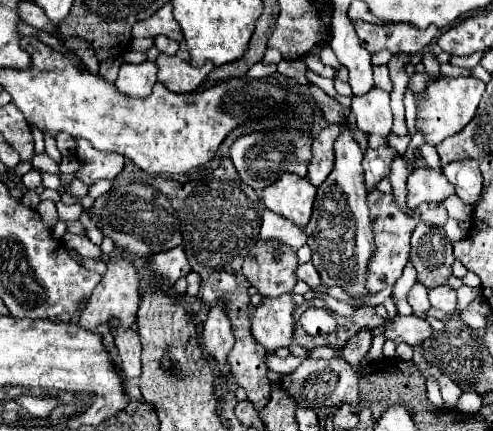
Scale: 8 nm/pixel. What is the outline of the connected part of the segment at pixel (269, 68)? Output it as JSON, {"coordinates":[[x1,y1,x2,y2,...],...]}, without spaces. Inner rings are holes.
{"coordinates":[[255,63,255,65,249,69,247,77,249,77,249,79,265,79,265,77,275,75,275,73,277,73,277,65,275,65,275,63,269,63,269,65]]}

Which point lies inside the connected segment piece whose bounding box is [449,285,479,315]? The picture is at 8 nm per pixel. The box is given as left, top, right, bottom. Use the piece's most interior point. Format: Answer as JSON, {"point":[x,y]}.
{"point":[465,295]}

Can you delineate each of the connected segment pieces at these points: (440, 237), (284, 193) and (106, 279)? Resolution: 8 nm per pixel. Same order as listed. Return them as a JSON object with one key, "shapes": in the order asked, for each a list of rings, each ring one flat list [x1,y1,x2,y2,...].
{"shapes":[[[417,223,411,235,409,261,417,269,417,281,425,287,439,287,451,277,453,243,445,237,443,227]],[[285,173,273,185,263,189,263,203,269,211,291,219,295,225,305,227,311,219,317,187,309,179]],[[115,255,107,261,107,273,101,277,101,283,93,289,93,295,87,301,87,307,79,319,79,325,83,329,95,331,99,323,109,323,109,319,113,317,127,329,135,323,137,309,139,309,139,275,129,259]]]}

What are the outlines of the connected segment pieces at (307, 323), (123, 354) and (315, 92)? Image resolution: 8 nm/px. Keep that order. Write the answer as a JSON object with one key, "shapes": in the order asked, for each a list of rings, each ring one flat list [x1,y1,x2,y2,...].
{"shapes":[[[309,307,301,315,299,323,309,335,327,335,327,333,335,331,335,327,337,327,333,313,329,313,327,309,317,309,317,307]],[[117,327,117,331,113,333,115,337,115,345,119,349,119,361,121,361,121,369,125,373,127,379,131,377,139,377,141,375,141,341,135,329,129,331,121,331,121,327]],[[309,85,309,95,315,99,317,107,323,111,323,117,327,119,327,123,343,125,343,123,349,119,351,111,349,111,347,107,339,105,339,103,337,103,333,97,329,97,329,95,327,95,325,91,321,91,319,87,315,87,315,85]]]}

